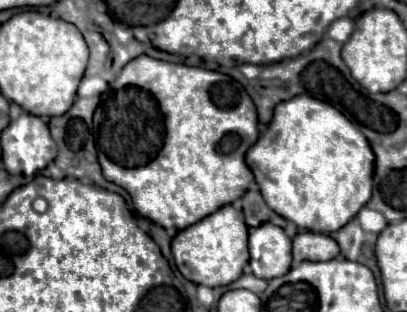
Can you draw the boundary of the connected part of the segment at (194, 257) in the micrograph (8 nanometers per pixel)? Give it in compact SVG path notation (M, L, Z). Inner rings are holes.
M224 205L210 217L186 227L172 239L172 253L178 271L196 285L220 287L236 281L244 265L248 263L248 227L244 223L244 213L232 205Z

